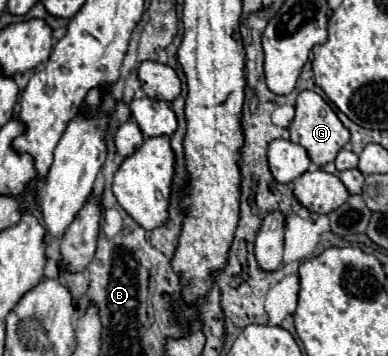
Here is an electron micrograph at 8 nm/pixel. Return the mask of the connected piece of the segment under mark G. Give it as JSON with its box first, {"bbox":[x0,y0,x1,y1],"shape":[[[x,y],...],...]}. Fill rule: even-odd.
{"bbox":[289,91,349,167],"shape":[[[303,91],[297,97],[297,105],[295,105],[295,119],[289,125],[289,133],[291,133],[291,141],[297,145],[303,145],[311,157],[311,161],[317,167],[323,167],[325,163],[333,161],[335,155],[345,147],[345,143],[349,141],[349,131],[343,127],[343,123],[339,121],[337,113],[331,109],[331,105],[317,95],[315,91]]]}

